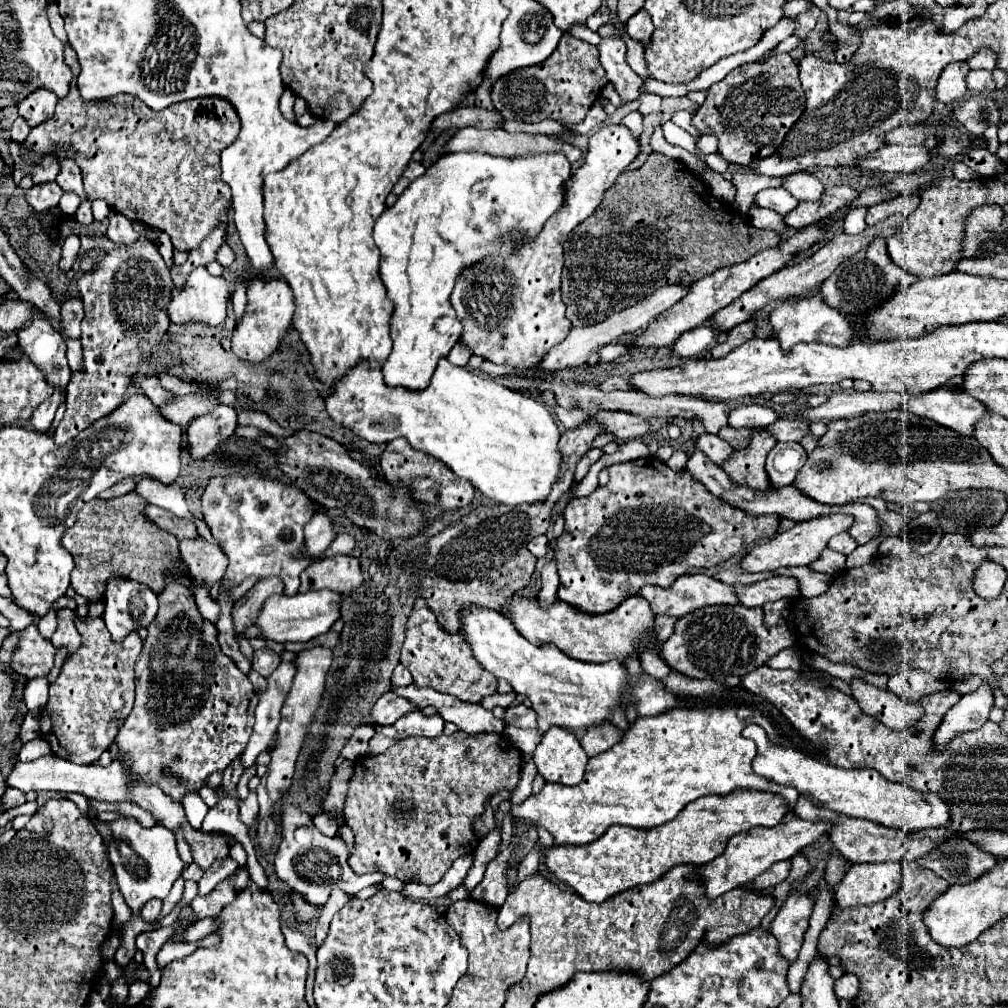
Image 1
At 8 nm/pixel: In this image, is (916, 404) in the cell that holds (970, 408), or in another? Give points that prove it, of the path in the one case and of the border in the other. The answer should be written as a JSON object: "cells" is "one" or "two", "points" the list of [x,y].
{"cells":"one","points":[[947,399]]}

